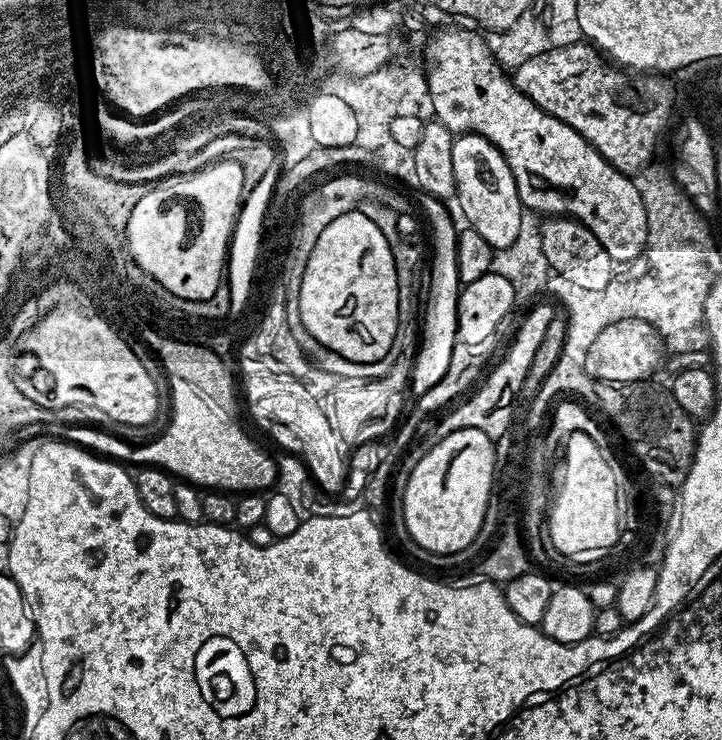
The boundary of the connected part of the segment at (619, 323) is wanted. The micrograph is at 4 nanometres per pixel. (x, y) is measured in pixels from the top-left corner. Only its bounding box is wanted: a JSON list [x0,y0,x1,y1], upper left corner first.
[583,314,666,382]

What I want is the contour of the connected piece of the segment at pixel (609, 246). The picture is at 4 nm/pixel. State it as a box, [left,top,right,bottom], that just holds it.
[424,28,648,262]

